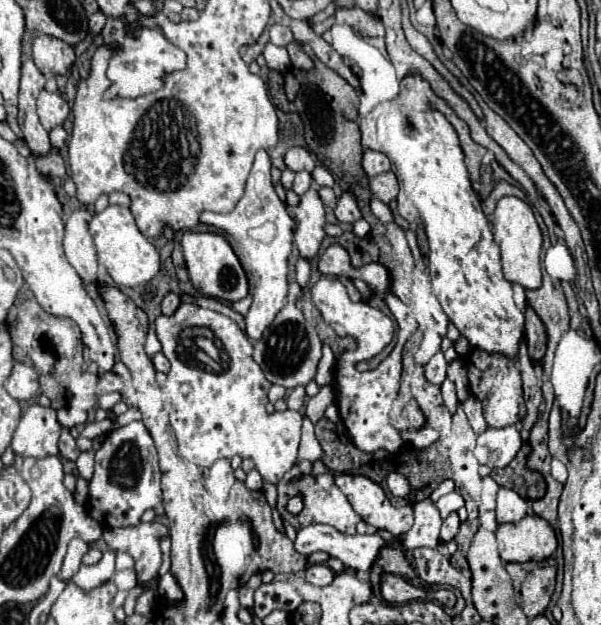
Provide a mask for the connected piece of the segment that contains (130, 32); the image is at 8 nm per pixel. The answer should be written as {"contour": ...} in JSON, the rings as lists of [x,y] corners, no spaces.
{"contour":[[[108,17],[100,35],[104,39],[104,45],[114,49],[114,55],[110,57],[108,71],[106,71],[108,79],[112,81],[112,85],[104,93],[106,99],[114,99],[114,97],[136,99],[154,93],[164,85],[162,81],[164,75],[186,69],[186,53],[176,45],[170,45],[162,29],[158,27],[154,29],[142,25],[132,27],[132,23],[126,21],[126,17]]]}

